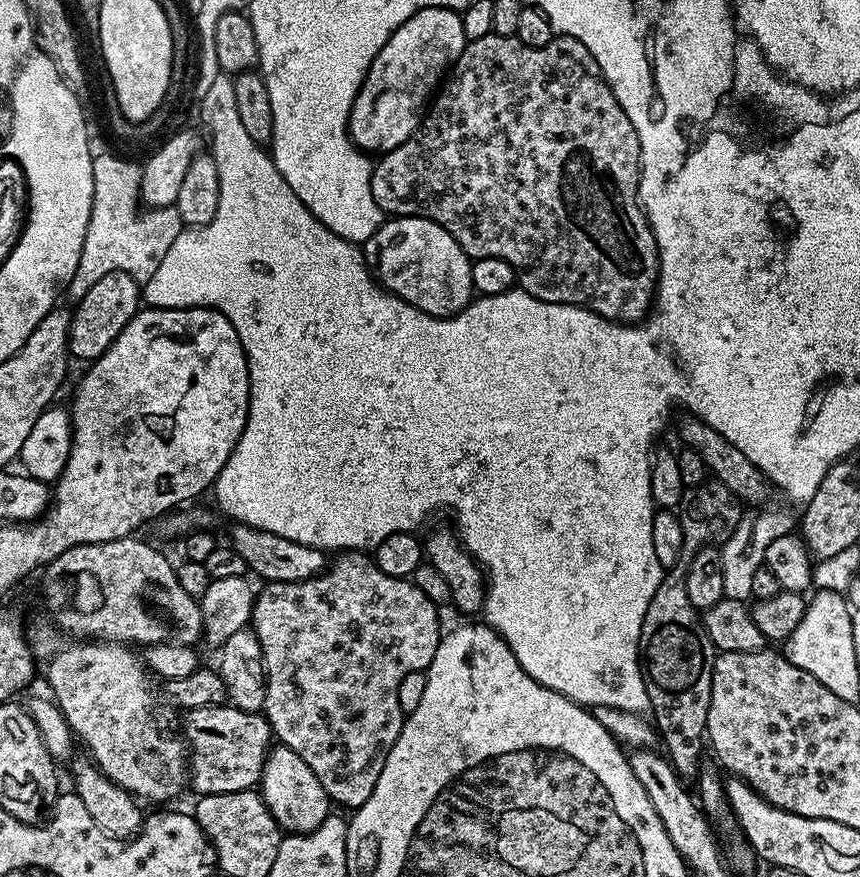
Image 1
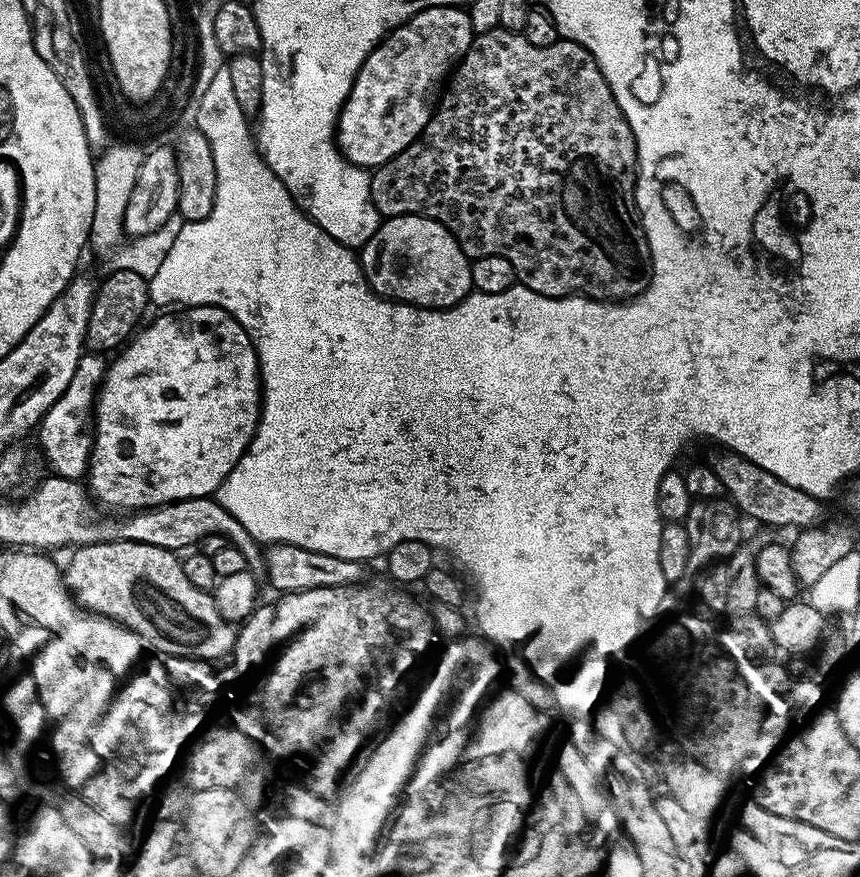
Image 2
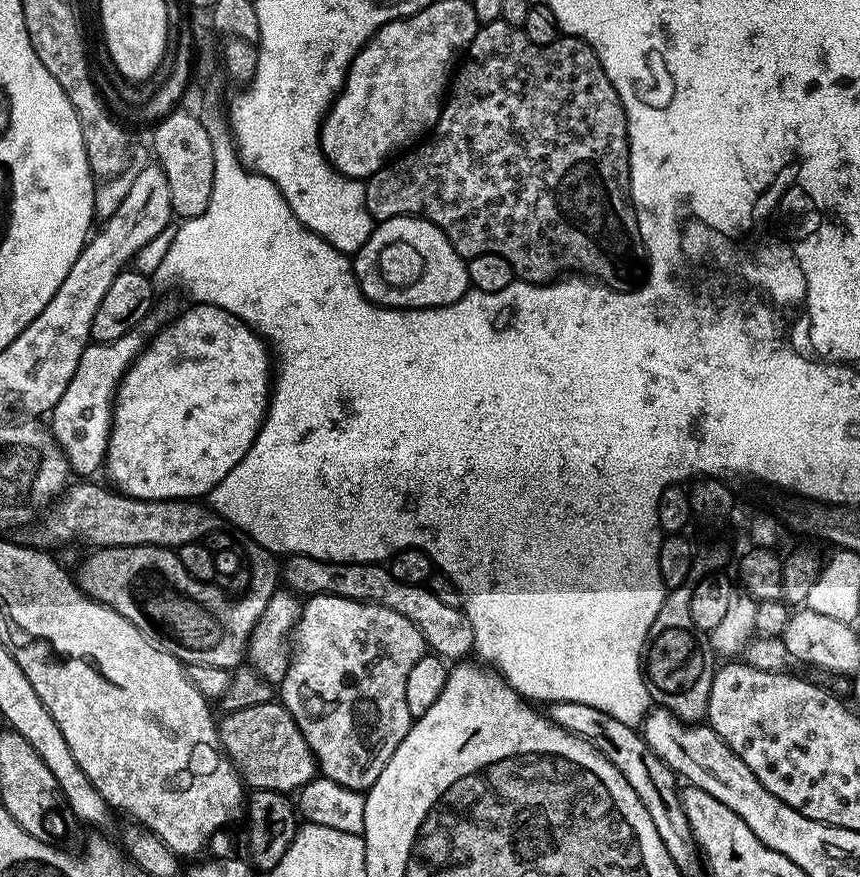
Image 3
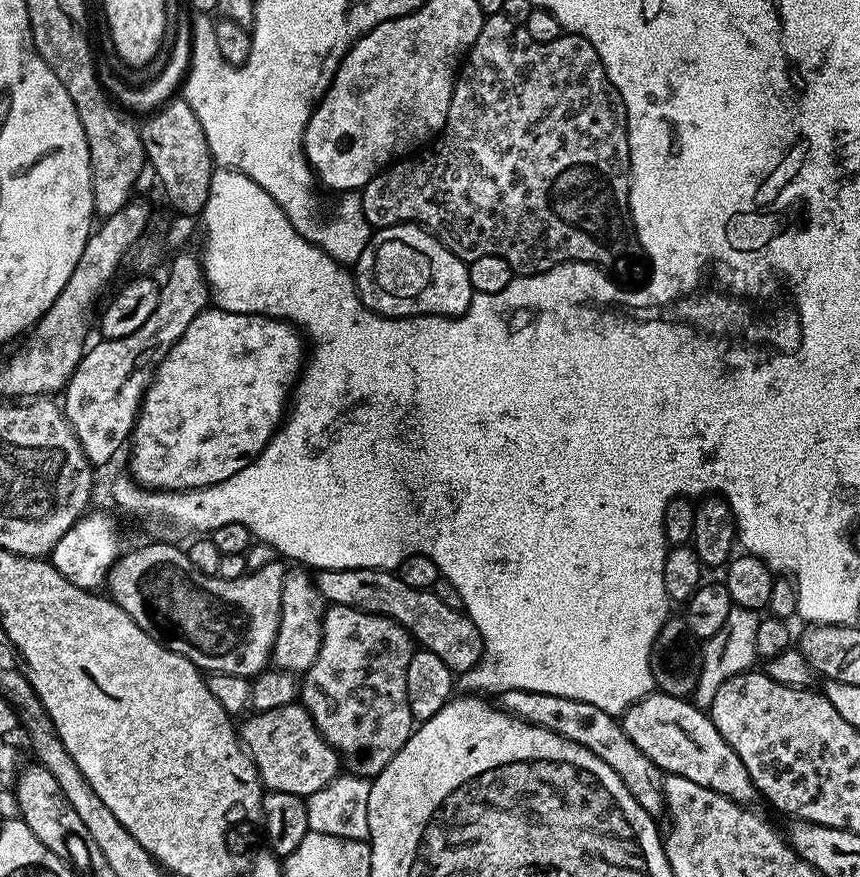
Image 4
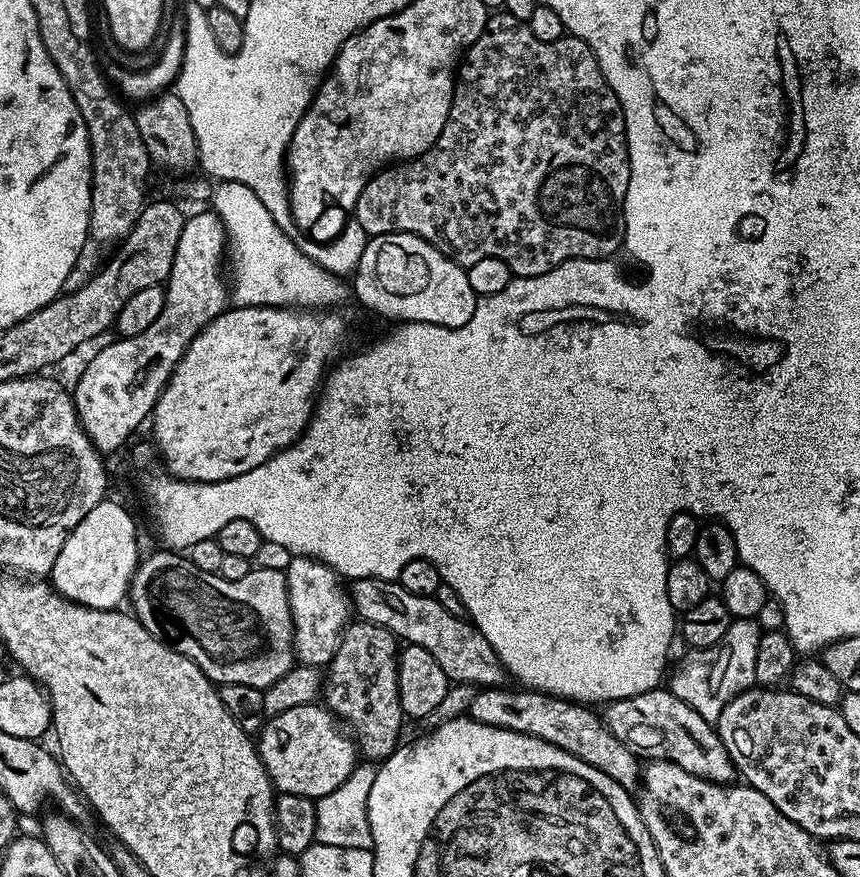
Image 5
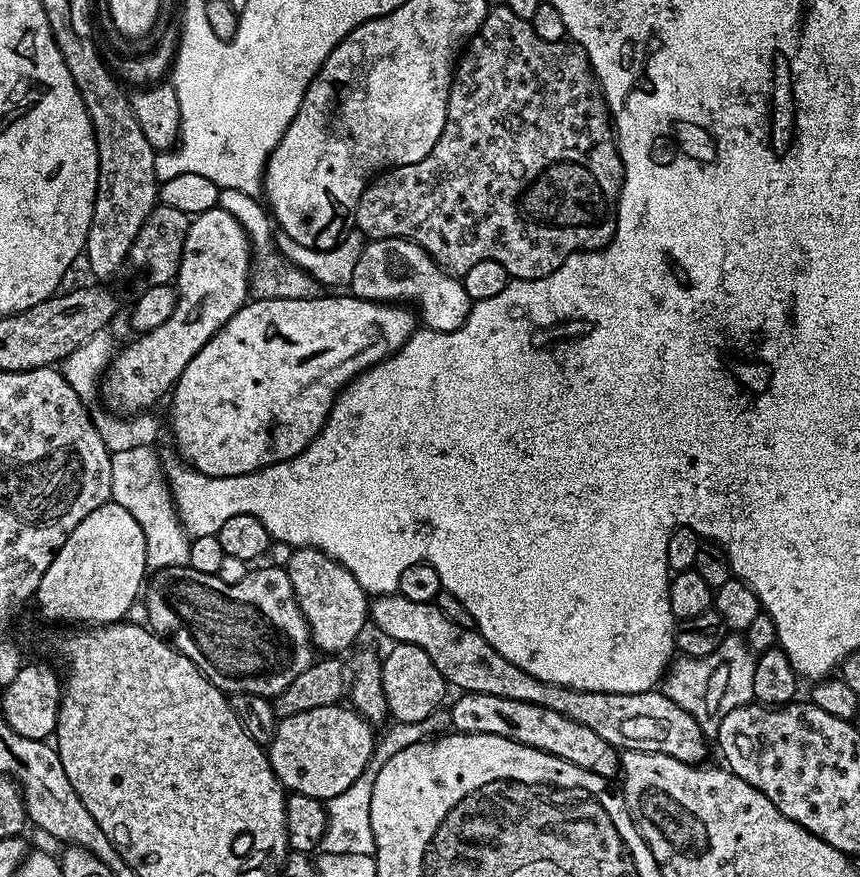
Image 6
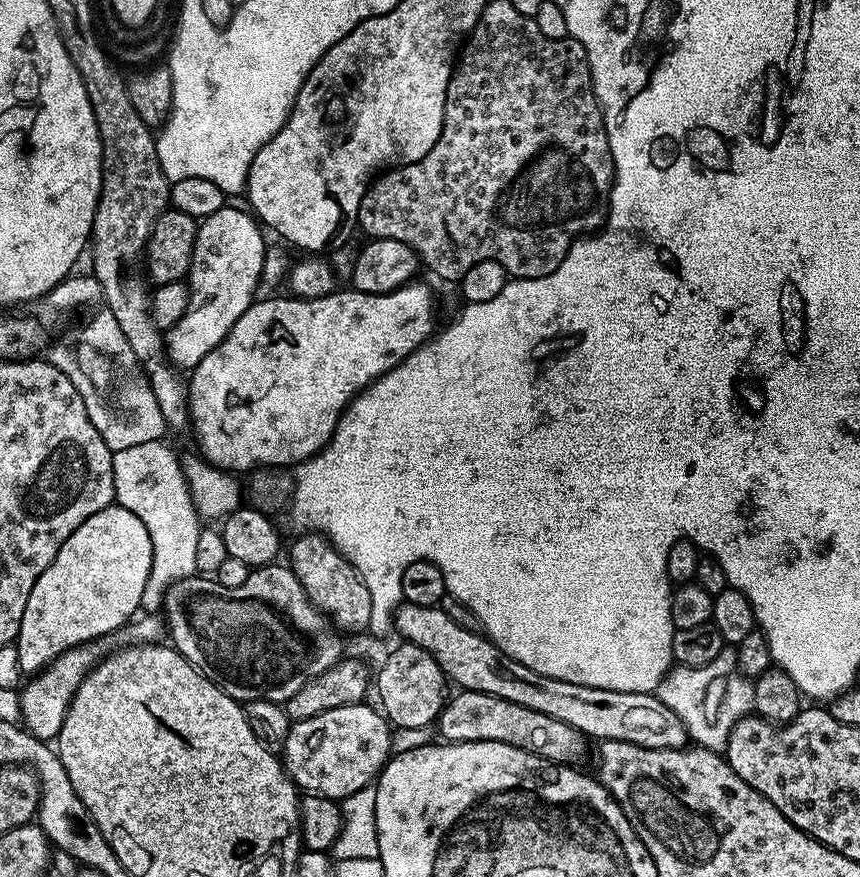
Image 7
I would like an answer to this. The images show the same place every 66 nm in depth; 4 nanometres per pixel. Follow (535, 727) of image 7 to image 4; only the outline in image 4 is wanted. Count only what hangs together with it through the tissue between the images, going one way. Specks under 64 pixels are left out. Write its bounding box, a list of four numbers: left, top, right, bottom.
[498,689,665,817]

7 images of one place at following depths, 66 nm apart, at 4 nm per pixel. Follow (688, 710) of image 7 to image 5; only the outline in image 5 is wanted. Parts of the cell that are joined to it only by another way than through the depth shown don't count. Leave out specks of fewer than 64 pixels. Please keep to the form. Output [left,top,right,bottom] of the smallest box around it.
[670,619,762,722]

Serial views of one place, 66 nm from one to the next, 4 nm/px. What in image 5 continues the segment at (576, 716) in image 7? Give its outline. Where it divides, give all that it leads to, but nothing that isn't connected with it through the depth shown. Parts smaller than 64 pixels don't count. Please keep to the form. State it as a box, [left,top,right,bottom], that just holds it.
[350,578,737,784]

